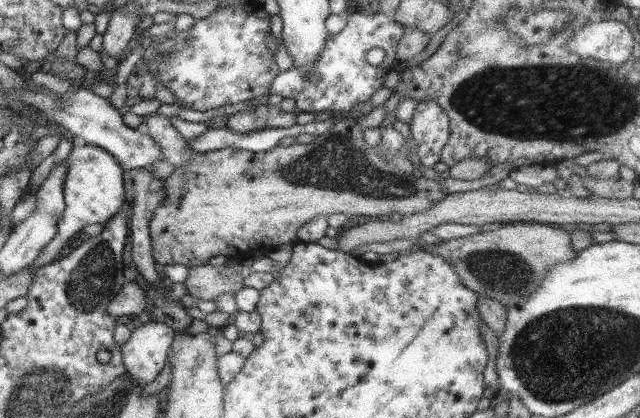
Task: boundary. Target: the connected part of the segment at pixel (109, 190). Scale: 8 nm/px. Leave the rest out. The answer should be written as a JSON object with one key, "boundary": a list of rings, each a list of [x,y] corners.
{"boundary":[[[77,141],[64,161],[67,161],[67,170],[65,170],[65,180],[63,180],[64,211],[62,219],[56,223],[55,236],[47,242],[33,263],[30,263],[29,269],[33,273],[37,268],[51,263],[53,257],[74,233],[82,231],[87,225],[95,223],[104,225],[114,213],[125,205],[123,180],[121,179],[123,171],[119,168],[117,161],[109,156],[109,153],[99,147]]]}

